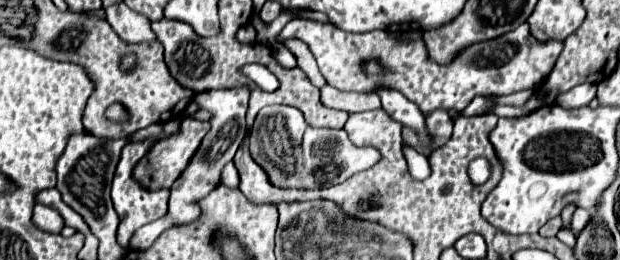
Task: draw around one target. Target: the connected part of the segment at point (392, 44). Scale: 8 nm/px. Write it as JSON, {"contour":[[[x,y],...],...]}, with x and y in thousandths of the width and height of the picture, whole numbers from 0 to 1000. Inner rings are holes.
{"contour":[[[471,77],[465,85],[455,123],[448,131],[445,162],[455,169],[468,146],[481,146],[487,154],[500,200],[506,208],[513,262],[519,277],[519,292],[526,300],[526,315],[552,354],[610,354],[613,338],[629,338],[629,346],[642,346],[645,362],[652,362],[661,392],[668,392],[684,438],[703,423],[703,415],[716,415],[716,423],[735,423],[745,431],[765,369],[816,369],[816,362],[829,362],[839,346],[865,346],[871,338],[884,285],[890,277],[890,254],[900,223],[900,208],[906,200],[910,169],[906,162],[865,162],[855,138],[852,92],[845,85],[842,100],[835,100],[832,115],[810,131],[797,154],[787,162],[771,162],[771,169],[758,169],[752,177],[742,208],[735,208],[735,223],[726,246],[703,246],[690,223],[690,192],[681,146],[671,154],[645,154],[642,123],[629,123],[629,115],[600,115],[594,131],[561,131],[535,92],[523,92],[523,85],[503,85],[503,77]],[[606,231],[619,285],[597,285],[587,254],[590,238]]]}

